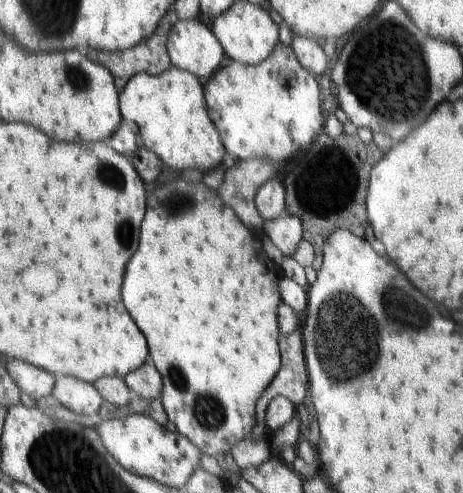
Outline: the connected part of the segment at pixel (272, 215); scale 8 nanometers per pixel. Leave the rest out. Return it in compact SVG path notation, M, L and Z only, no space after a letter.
M273 179L266 182L257 191L254 206L264 221L279 218L287 208L282 180Z

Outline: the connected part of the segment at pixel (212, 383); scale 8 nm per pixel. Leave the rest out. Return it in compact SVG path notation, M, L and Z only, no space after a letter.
M177 170L177 178L172 182L164 182L152 190L152 200L148 200L148 216L144 218L144 236L140 236L140 252L136 252L136 260L128 264L128 280L124 280L124 304L128 304L128 313L136 316L136 323L144 328L147 344L152 344L150 358L161 375L163 388L160 402L167 415L170 428L184 436L198 451L216 457L229 452L236 442L241 442L252 435L257 425L256 404L264 390L273 383L273 379L282 367L279 350L279 323L277 309L282 301L279 280L282 278L280 266L267 258L260 248L260 240L252 234L238 218L237 213L222 202L217 190L205 186L203 182L186 181L183 170Z

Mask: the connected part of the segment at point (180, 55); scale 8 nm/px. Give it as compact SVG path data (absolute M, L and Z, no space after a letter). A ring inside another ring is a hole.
M198 19L177 22L168 36L167 52L171 65L202 78L204 82L227 60L212 30Z

